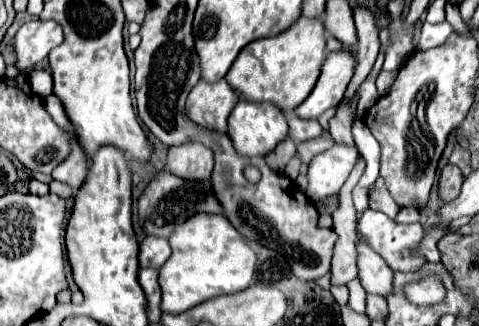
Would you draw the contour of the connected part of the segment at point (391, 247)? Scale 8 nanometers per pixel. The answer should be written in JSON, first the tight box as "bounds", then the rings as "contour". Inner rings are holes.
{"bounds":[359,210,425,272],"contour":[[[365,210],[359,220],[359,232],[369,240],[373,248],[389,262],[393,270],[413,272],[419,270],[425,258],[403,258],[403,248],[415,248],[423,238],[421,224],[397,224],[389,216],[377,210]]]}

